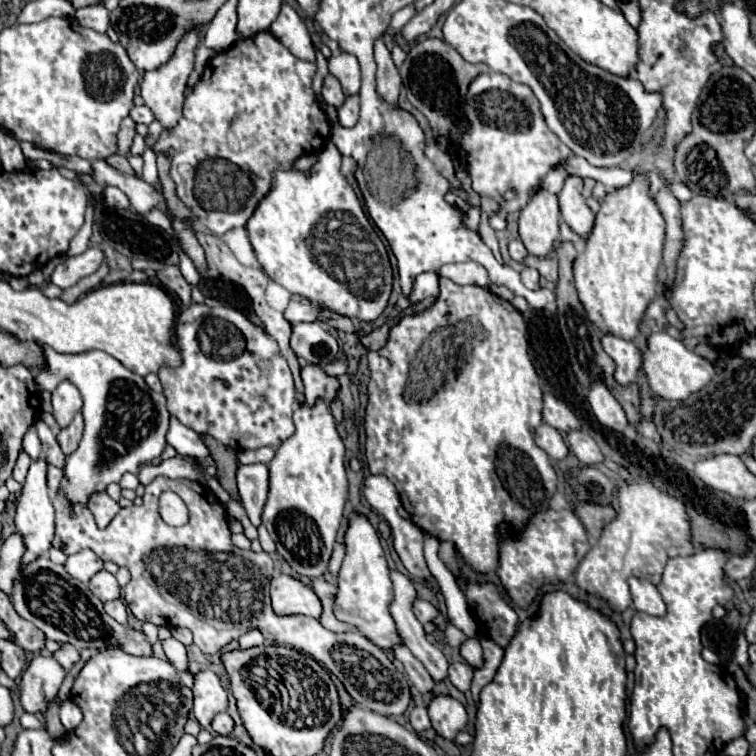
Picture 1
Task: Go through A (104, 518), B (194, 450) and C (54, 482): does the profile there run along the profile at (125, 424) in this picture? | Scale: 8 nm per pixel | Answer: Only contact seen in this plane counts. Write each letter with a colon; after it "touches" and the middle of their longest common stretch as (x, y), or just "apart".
A: touches (94, 493)
B: touches (168, 429)
C: touches (64, 478)

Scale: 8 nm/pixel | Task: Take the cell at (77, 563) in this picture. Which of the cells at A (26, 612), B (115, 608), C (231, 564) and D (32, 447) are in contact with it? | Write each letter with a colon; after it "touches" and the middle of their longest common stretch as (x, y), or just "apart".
A: touches (73, 576)
B: apart
C: touches (91, 551)
D: apart

